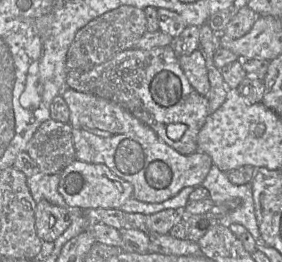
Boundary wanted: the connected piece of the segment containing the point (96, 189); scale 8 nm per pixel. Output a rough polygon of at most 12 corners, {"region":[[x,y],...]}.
{"region":[[78,159],[61,172],[70,207],[120,209],[132,185]]}

